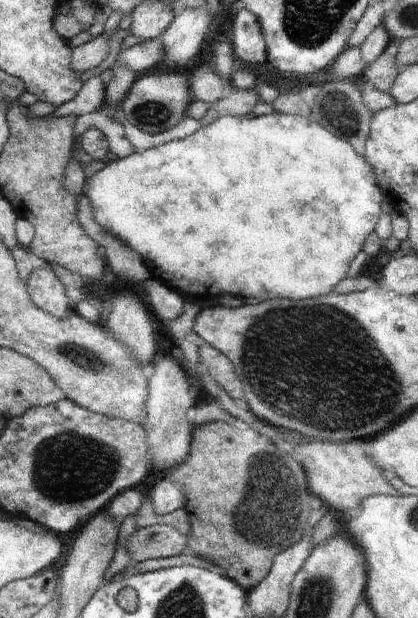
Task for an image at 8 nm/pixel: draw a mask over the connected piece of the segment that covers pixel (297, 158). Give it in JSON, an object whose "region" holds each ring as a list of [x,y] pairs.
{"region":[[[269,113],[262,116],[223,116],[213,121],[207,127],[203,126],[191,137],[182,140],[169,141],[159,147],[152,147],[143,151],[134,151],[131,155],[118,158],[113,162],[106,162],[103,169],[96,171],[85,185],[85,196],[91,203],[95,221],[123,241],[129,249],[133,249],[153,278],[162,281],[171,291],[175,291],[182,298],[193,297],[206,301],[219,297],[223,293],[237,295],[248,302],[255,299],[267,301],[275,297],[287,299],[305,299],[305,297],[319,297],[327,295],[335,289],[335,285],[347,277],[347,269],[351,261],[363,249],[363,243],[368,235],[375,232],[375,227],[382,213],[381,202],[384,201],[382,190],[377,183],[375,170],[353,149],[343,138],[329,133],[321,125],[310,118],[284,114]]]}

